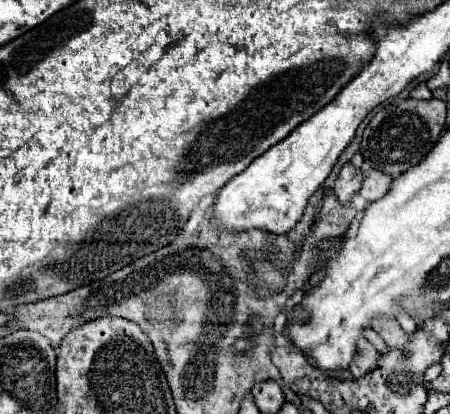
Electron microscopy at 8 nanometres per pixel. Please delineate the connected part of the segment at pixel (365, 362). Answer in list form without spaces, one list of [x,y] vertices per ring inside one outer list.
[[[360,339],[358,341],[358,351],[354,355],[354,361],[350,363],[350,373],[352,377],[362,377],[366,375],[368,371],[372,371],[376,367],[376,361],[378,361],[378,351],[374,349],[374,345],[366,339]]]

